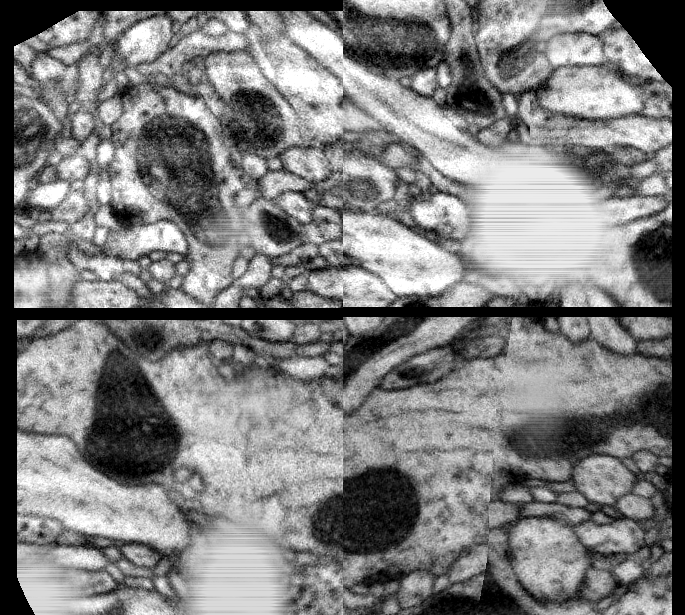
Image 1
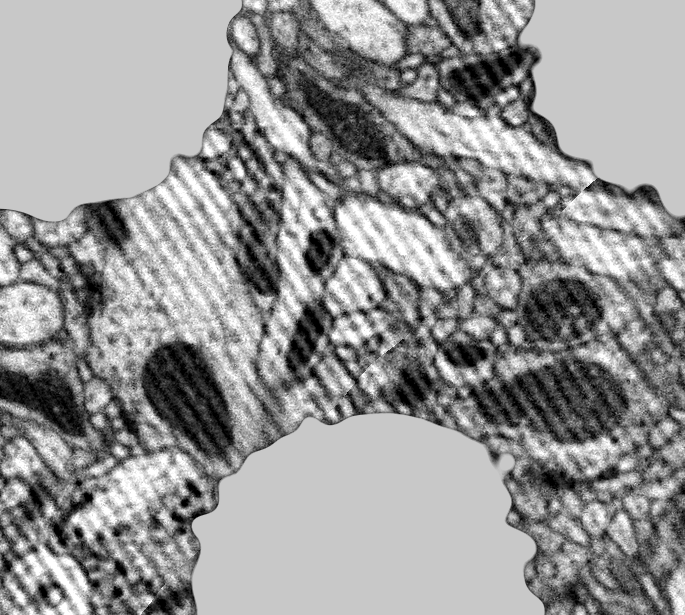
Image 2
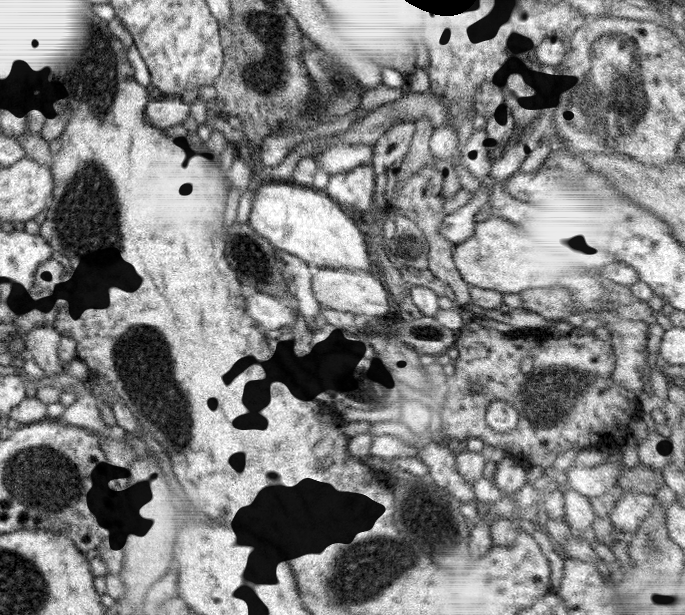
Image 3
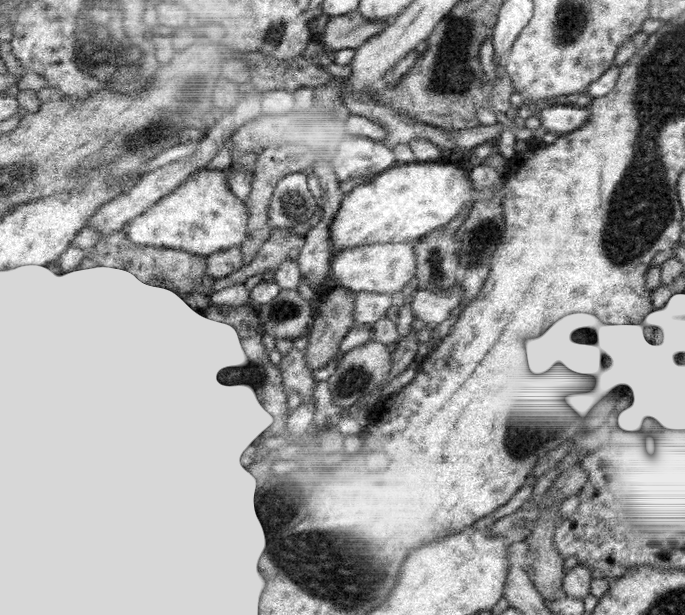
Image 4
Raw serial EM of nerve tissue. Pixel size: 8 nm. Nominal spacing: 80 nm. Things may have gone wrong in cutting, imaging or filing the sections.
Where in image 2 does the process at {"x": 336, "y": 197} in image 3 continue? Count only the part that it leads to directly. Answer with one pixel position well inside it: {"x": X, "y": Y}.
{"x": 412, "y": 185}

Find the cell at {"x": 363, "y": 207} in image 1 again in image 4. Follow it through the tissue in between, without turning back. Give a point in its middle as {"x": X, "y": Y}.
{"x": 293, "y": 204}

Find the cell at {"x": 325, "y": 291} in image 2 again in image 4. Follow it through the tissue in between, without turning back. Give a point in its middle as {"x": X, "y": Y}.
{"x": 388, "y": 268}

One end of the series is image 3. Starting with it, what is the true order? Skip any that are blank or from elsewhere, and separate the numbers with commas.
3, 4, 1, 2

